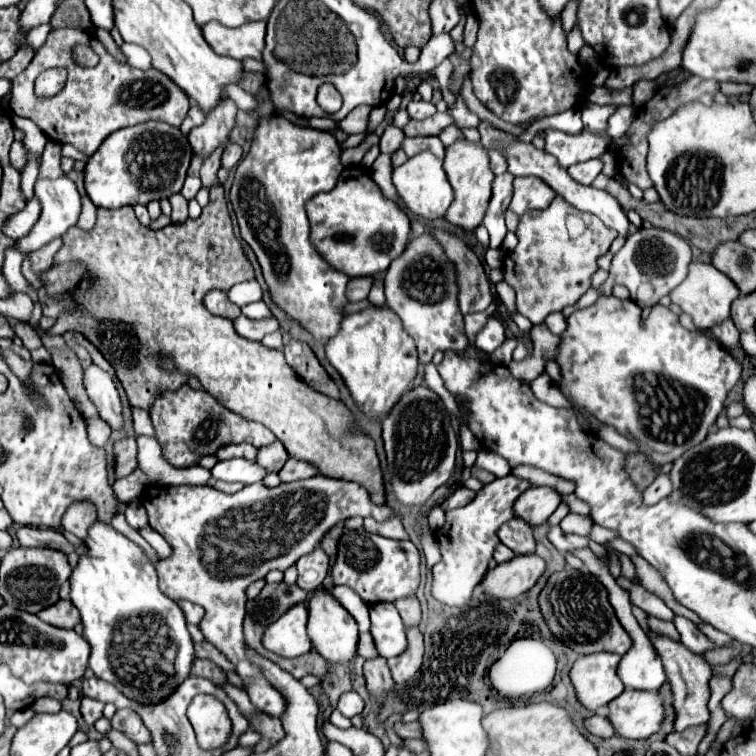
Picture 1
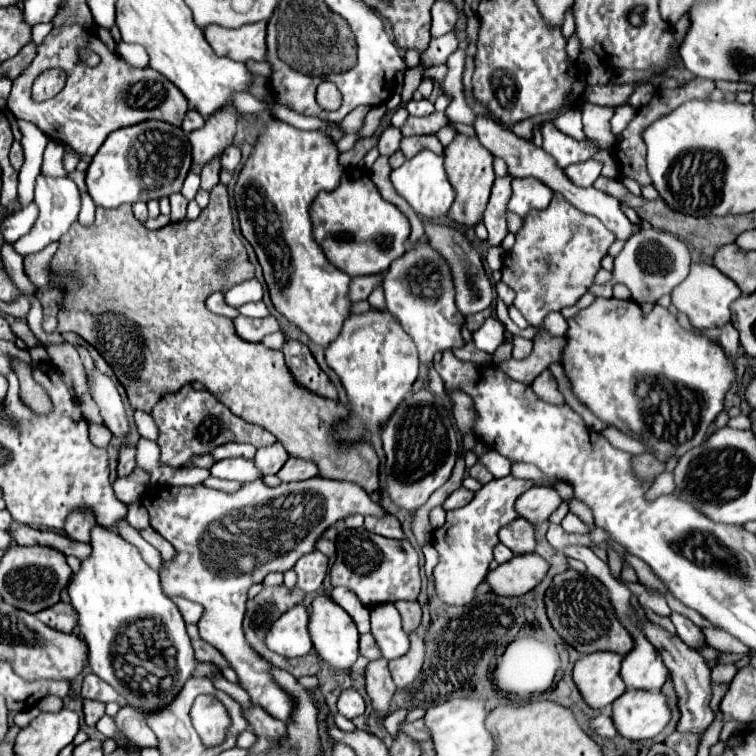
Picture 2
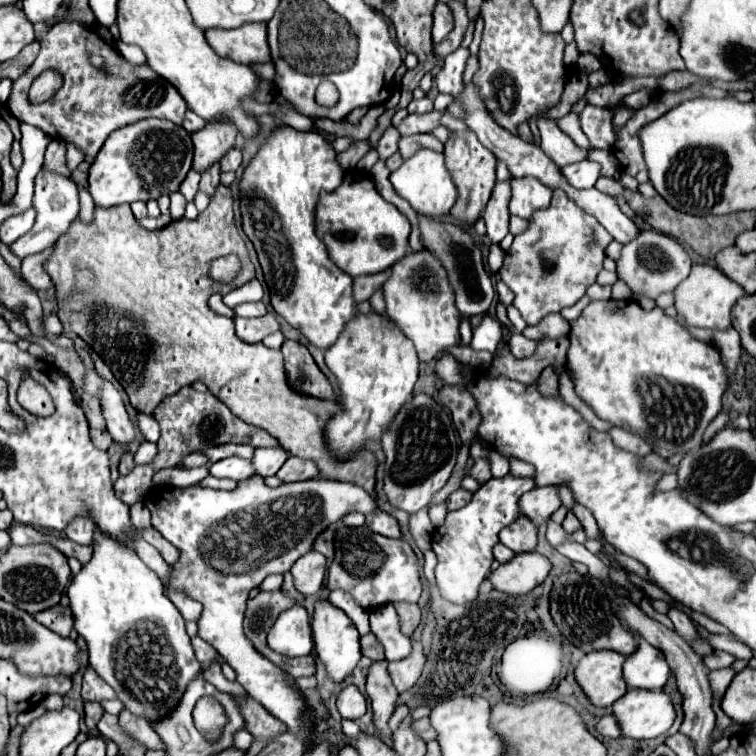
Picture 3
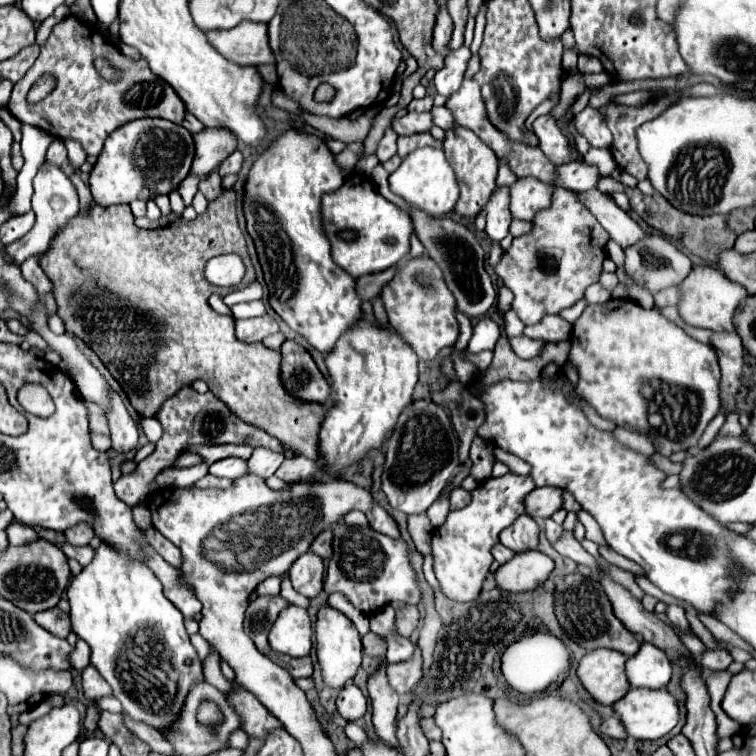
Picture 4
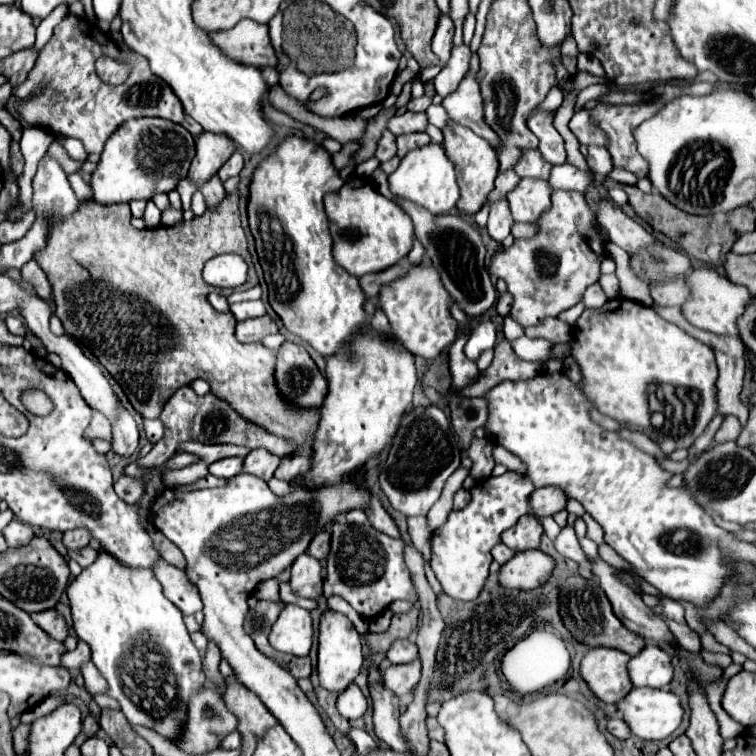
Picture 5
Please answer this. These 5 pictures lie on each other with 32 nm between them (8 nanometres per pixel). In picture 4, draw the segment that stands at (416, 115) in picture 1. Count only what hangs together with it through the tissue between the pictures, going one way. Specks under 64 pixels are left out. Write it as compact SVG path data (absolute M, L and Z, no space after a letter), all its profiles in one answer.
M424 96L422 100L412 100L408 104L408 112L430 112L432 110L432 98Z

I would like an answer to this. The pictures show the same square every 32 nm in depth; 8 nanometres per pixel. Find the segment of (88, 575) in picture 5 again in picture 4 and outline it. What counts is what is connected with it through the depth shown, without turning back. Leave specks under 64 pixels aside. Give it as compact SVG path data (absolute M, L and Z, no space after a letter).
M100 542L94 560L84 566L78 576L72 578L66 594L70 600L72 630L88 642L90 664L112 686L114 696L124 706L124 712L130 718L146 722L154 728L172 724L184 704L188 688L192 688L196 680L204 680L204 676L202 662L198 660L196 650L190 644L190 636L184 628L184 618L180 610L162 594L162 584L154 572L146 564L124 556L112 544Z

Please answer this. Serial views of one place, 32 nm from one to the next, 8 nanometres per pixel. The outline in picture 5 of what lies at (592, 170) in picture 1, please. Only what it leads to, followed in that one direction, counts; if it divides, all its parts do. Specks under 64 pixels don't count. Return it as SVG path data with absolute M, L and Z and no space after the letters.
M560 164L552 168L548 182L552 190L588 190L588 186L594 182L594 172L580 170L572 164Z

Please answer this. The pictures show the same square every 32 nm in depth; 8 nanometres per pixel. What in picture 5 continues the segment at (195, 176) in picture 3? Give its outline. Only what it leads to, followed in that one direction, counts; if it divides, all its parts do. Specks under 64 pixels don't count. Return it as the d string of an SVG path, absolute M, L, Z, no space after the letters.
M185 178L180 180L176 186L176 190L179 192L183 202L190 202L192 195L196 192L196 187L189 179Z

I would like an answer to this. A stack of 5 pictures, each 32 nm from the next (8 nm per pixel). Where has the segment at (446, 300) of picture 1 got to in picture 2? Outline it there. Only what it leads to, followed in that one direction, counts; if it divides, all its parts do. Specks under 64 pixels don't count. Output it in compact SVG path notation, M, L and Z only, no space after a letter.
M418 240L404 256L390 264L390 270L384 276L384 294L388 312L400 320L404 332L414 340L422 364L430 364L436 352L464 346L464 316L454 302L456 290L450 266L428 240Z

